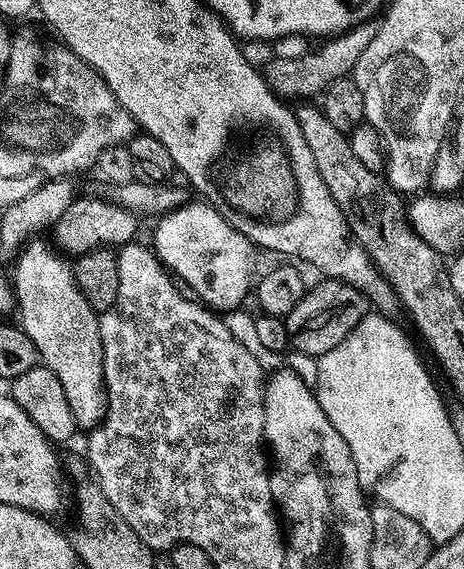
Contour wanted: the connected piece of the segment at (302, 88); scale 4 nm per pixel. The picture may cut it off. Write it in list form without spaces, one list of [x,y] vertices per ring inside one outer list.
[[[371,19],[369,21],[362,21],[359,25],[352,29],[347,29],[346,32],[331,36],[329,39],[323,40],[319,49],[311,48],[309,52],[300,55],[299,58],[282,59],[276,56],[269,58],[266,69],[264,68],[264,76],[266,82],[270,85],[270,90],[277,93],[283,99],[290,99],[289,97],[302,97],[298,99],[314,99],[321,94],[322,90],[332,84],[333,81],[339,81],[342,77],[350,77],[353,74],[356,63],[360,59],[360,55],[364,55],[364,47],[368,47],[368,43],[372,43],[372,39],[376,36],[378,30],[378,21]]]

